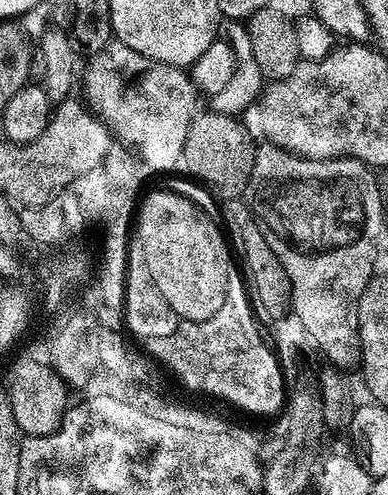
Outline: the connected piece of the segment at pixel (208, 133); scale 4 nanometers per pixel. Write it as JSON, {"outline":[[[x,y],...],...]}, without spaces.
{"outline":[[[200,111],[195,114],[195,119],[191,124],[189,129],[189,135],[185,137],[185,147],[183,148],[183,159],[181,162],[182,168],[187,168],[189,172],[192,173],[193,176],[196,177],[199,181],[204,181],[207,185],[212,185],[213,188],[216,189],[217,192],[220,193],[220,198],[226,199],[228,197],[237,197],[242,198],[244,194],[248,192],[250,183],[251,183],[251,172],[253,171],[253,163],[255,162],[255,151],[257,148],[256,142],[251,142],[251,138],[253,138],[253,133],[246,128],[244,122],[240,120],[238,116],[231,116],[229,114],[221,114],[214,113],[212,111]]]}

